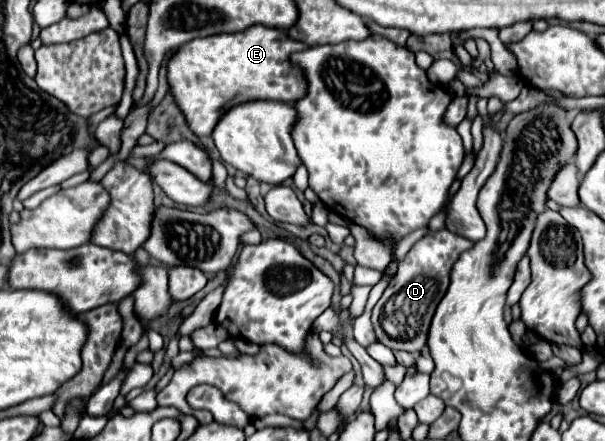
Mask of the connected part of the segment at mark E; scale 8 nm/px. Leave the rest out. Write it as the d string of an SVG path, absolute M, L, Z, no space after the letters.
M264 25L248 27L248 31L240 33L192 39L180 45L166 63L168 89L190 131L198 137L206 137L212 133L220 115L236 103L254 99L292 103L304 97L304 75L290 63L290 55L302 49L306 49L306 45L286 37L282 29Z

